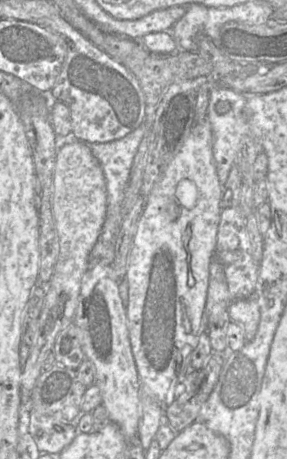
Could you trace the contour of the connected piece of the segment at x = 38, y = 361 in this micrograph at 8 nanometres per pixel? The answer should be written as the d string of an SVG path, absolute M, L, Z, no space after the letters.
M73 140L58 148L53 177L52 206L60 250L53 276L46 286L36 340L30 348L28 359L21 372L22 406L29 406L30 394L42 373L42 363L47 353L53 349L57 335L73 322L83 277L89 269L88 257L106 219L107 193L104 173L85 142Z

